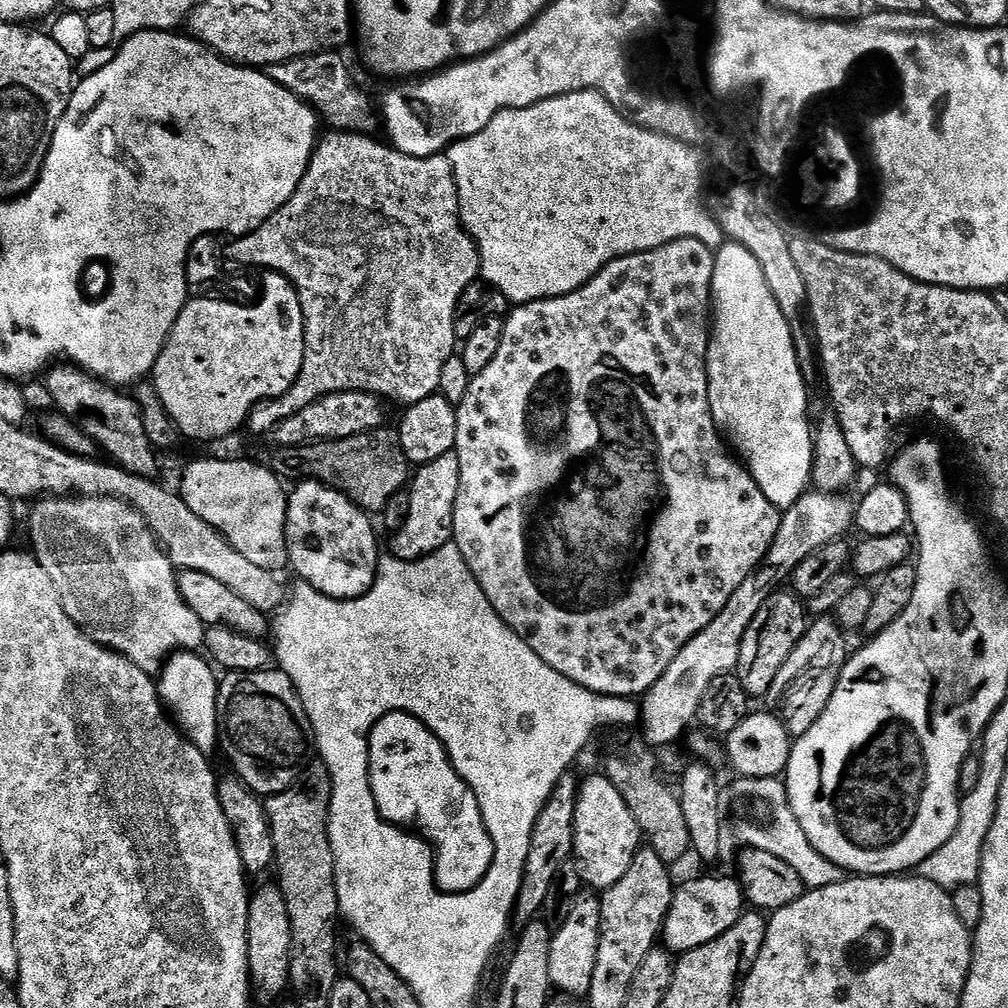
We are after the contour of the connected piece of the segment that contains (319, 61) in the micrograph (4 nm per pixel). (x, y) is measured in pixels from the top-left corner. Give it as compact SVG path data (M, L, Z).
M336 50L315 52L309 56L299 56L290 62L278 62L266 69L268 77L278 86L290 90L298 98L302 98L311 106L321 121L328 123L327 127L342 132L359 132L361 134L375 133L378 128L378 116L372 113L372 100L356 85L352 72L346 61Z

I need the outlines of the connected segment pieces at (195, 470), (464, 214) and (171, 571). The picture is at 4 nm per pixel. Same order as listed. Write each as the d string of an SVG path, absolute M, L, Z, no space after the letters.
M196 460L184 472L184 477L180 480L179 495L183 496L186 506L190 506L190 510L194 510L194 514L198 514L198 518L202 518L202 522L206 522L210 526L214 526L226 539L230 542L230 546L234 546L234 550L238 550L238 554L243 554L249 562L254 562L254 566L262 566L262 570L267 572L283 573L283 568L289 567L288 547L286 546L286 510L288 509L288 492L283 488L281 477L275 476L269 468L264 467L263 463L252 460Z
M571 92L565 96L543 100L529 108L505 108L486 127L478 130L478 134L456 141L446 152L458 186L460 223L472 235L480 255L480 276L483 283L490 284L502 294L506 294L509 305L512 306L570 294L590 282L590 278L594 278L611 260L645 252L675 240L697 240L713 250L721 248L726 243L724 231L720 229L715 215L705 204L698 202L702 186L700 160L696 154L698 152L695 147L689 147L680 140L638 127L621 112L617 112L616 107L601 92Z
M74 495L40 498L31 505L31 508L32 513L28 516L28 536L32 539L31 551L34 553L36 561L42 566L42 570L46 570L46 574L50 574L50 582L54 582L54 590L58 590L62 610L66 610L66 614L79 626L85 636L98 642L103 648L110 649L117 656L124 656L130 662L134 662L136 668L149 674L159 673L165 659L173 652L196 652L203 649L206 625L200 621L198 614L194 614L194 610L190 610L190 606L186 606L186 602L178 590L177 569L168 559L168 553L160 547L160 541L152 533L150 526L144 521L138 510L134 510L126 502L115 500L113 496L79 497Z

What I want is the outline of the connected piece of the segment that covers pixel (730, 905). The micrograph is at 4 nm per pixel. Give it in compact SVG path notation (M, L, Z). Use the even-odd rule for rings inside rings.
M700 876L677 887L672 894L672 905L664 919L662 944L673 954L683 954L706 942L714 942L718 934L726 934L730 926L740 921L746 911L744 890L735 879L720 876Z

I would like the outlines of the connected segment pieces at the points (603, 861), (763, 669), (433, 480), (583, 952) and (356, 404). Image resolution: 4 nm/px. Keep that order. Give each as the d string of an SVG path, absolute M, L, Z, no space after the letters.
M603 774L581 779L576 789L572 847L575 859L583 865L580 868L581 881L587 887L589 884L592 887L589 889L592 890L613 888L622 878L622 874L630 870L630 862L634 862L634 854L641 847L640 827L638 822L634 822L634 814L630 814L630 806L626 806L626 798L618 794L618 786L614 786L614 782L610 782Z
M791 590L772 592L770 598L766 598L766 602L762 602L762 610L758 610L758 614L754 614L754 622L750 622L750 626L742 638L742 650L738 654L734 673L738 682L742 682L742 690L746 690L749 698L769 695L770 685L774 683L778 670L782 670L782 666L786 662L786 658L790 658L794 646L798 646L798 642L808 632L809 623L810 613L805 601Z
M455 452L442 454L442 458L434 458L434 462L421 464L415 469L410 480L410 510L406 514L406 522L391 537L391 555L399 560L425 560L449 544L459 481L460 467Z
M580 894L571 901L572 909L552 934L550 942L550 982L555 991L568 996L587 997L590 981L594 978L594 962L598 962L600 937L600 896Z
M346 390L326 394L322 398L310 402L310 406L306 406L306 410L298 410L298 414L290 414L290 418L286 418L279 426L272 429L271 443L276 446L313 444L316 440L341 440L350 438L354 434L383 428L386 424L384 407L386 407L385 401L369 392Z

